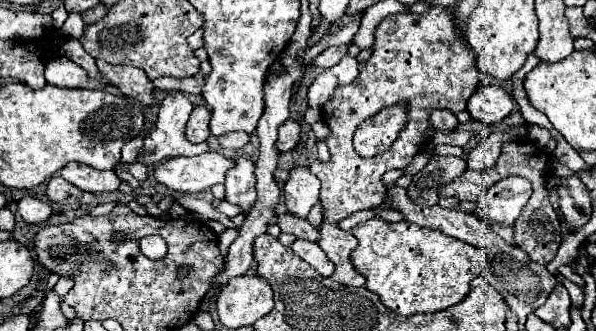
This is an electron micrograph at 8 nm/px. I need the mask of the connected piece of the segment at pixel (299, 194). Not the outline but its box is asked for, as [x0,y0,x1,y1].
[283,166,321,218]

